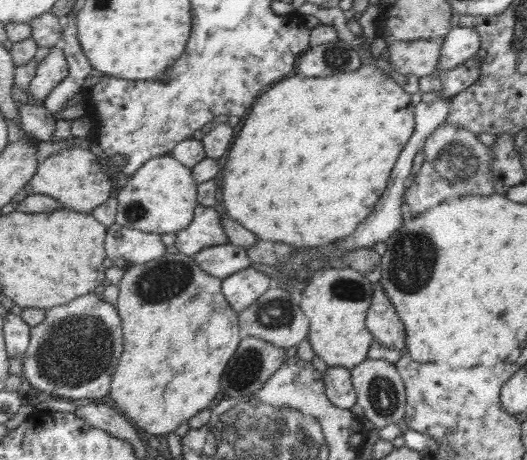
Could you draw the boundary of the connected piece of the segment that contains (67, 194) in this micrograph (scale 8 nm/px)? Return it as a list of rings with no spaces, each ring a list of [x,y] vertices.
[[[71,146],[61,149],[51,157],[38,163],[32,179],[23,187],[21,194],[42,194],[52,196],[65,208],[77,212],[91,212],[112,196],[112,180],[102,171],[98,155],[89,148]]]

